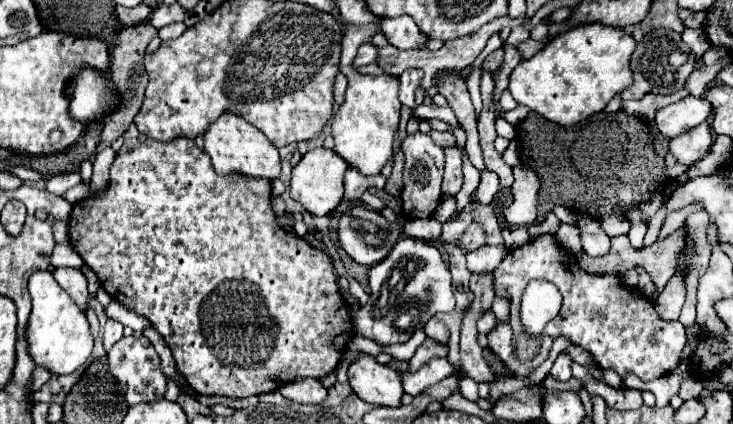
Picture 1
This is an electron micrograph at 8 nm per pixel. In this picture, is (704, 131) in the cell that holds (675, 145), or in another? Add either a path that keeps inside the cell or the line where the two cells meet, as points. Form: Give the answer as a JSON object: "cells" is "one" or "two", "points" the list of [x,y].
{"cells":"one","points":[[691,146]]}

